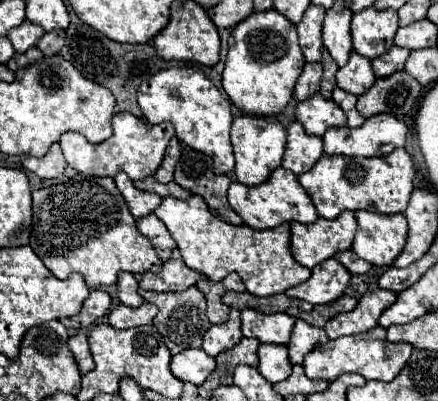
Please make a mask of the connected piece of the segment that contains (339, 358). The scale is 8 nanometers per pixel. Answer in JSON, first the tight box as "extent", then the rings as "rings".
{"extent":[304,326,414,382],"rings":[[[376,326],[374,330],[368,330],[358,336],[342,336],[336,340],[328,340],[324,346],[318,346],[304,358],[304,372],[308,378],[322,378],[322,380],[336,380],[338,376],[346,372],[354,372],[364,376],[366,380],[382,380],[390,382],[398,376],[402,366],[408,362],[414,346],[406,342],[388,342],[386,340],[386,330],[382,326]]]}

